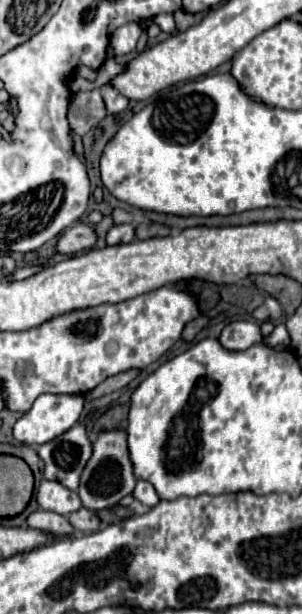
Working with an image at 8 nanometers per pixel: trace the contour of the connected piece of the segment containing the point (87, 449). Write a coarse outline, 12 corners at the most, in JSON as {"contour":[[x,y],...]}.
{"contour":[[84,423],[38,447],[44,477],[78,487],[92,455]]}

